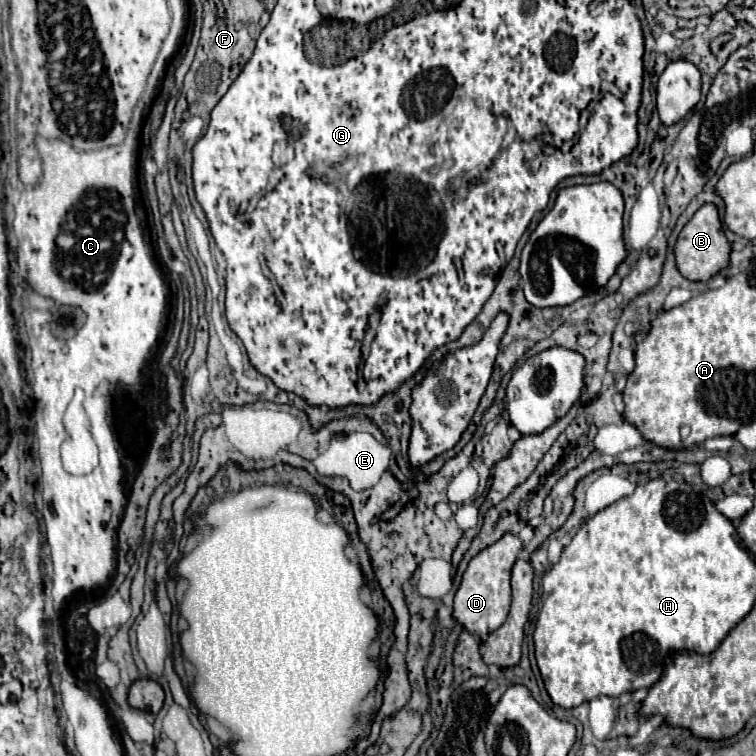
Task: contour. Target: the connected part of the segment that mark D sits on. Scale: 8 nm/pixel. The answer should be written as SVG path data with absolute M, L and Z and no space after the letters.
M504 535L494 545L482 549L472 561L468 563L462 583L454 597L454 611L452 617L472 635L486 637L488 633L496 631L508 615L508 601L510 601L510 571L522 549L522 541L518 535Z

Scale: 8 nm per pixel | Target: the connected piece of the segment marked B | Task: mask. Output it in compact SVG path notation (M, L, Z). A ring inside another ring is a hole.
M702 205L694 213L694 217L684 225L684 229L676 239L674 247L676 269L690 281L708 281L728 265L728 255L730 255L730 243L724 237L716 205Z

